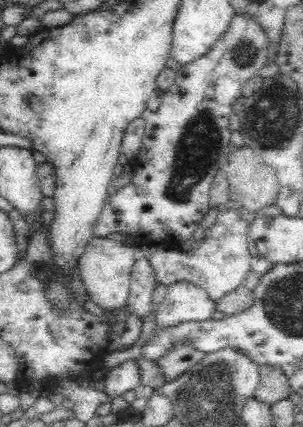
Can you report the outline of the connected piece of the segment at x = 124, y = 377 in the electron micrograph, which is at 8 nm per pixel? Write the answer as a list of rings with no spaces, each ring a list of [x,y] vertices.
[[[134,359],[113,367],[107,372],[104,380],[104,394],[109,400],[122,396],[124,392],[133,390],[140,385],[140,373],[138,373],[138,365]]]

